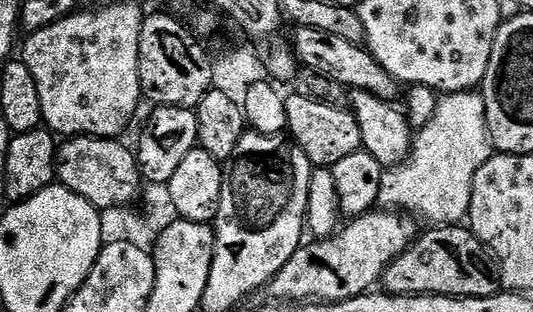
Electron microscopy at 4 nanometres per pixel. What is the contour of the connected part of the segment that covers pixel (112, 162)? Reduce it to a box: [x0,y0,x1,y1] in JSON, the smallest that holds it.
[56,138,142,211]

